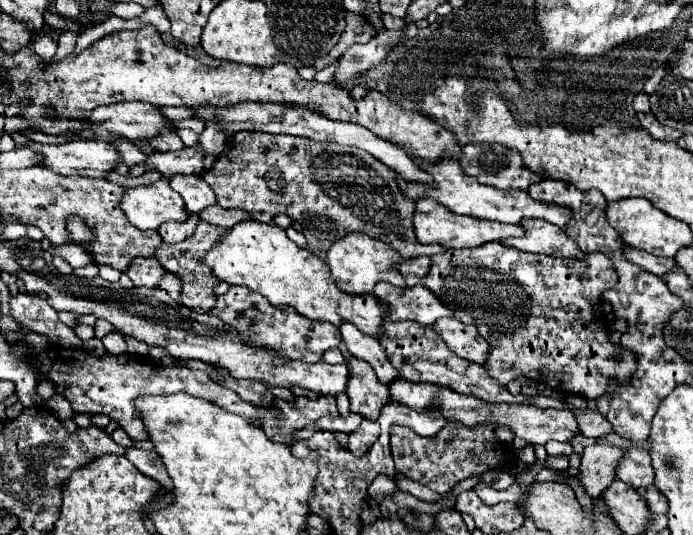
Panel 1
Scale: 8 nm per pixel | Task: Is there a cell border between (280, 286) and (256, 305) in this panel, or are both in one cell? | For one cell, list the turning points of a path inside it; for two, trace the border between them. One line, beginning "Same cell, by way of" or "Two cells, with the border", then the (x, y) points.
Two cells, with the border (229, 285), (241, 286), (248, 289), (251, 293), (260, 293), (264, 298), (268, 298), (272, 306), (294, 309), (298, 314), (306, 317)

